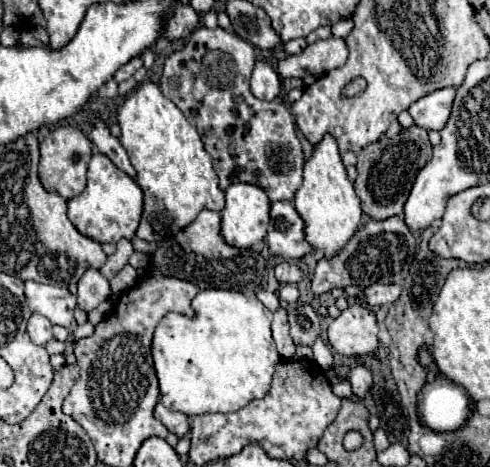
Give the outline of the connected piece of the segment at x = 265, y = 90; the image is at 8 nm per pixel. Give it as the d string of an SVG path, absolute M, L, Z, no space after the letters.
M256 62L250 78L250 90L260 100L274 100L280 94L280 76L270 64Z

